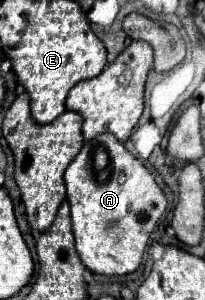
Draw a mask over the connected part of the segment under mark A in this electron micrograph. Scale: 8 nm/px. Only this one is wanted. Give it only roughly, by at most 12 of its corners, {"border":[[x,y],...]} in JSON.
{"border":[[116,136],[84,142],[64,182],[76,250],[134,272],[166,210]]}

